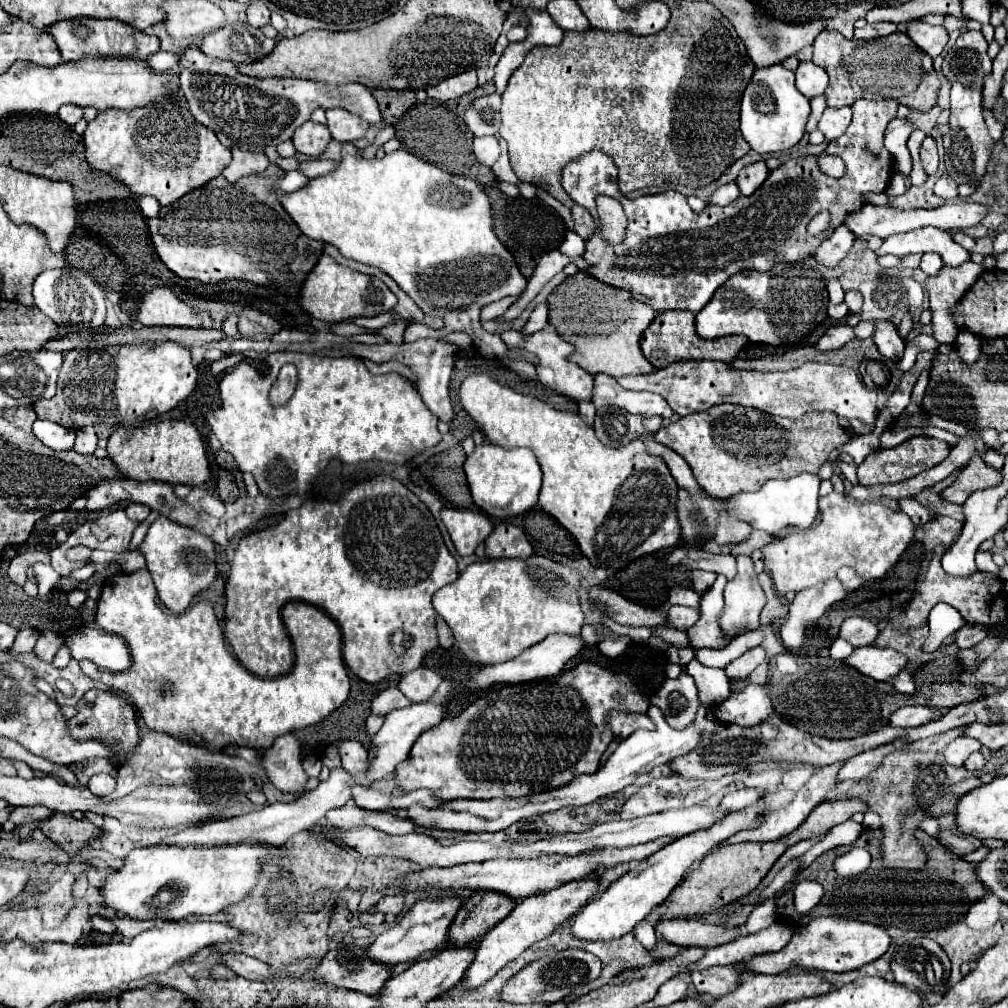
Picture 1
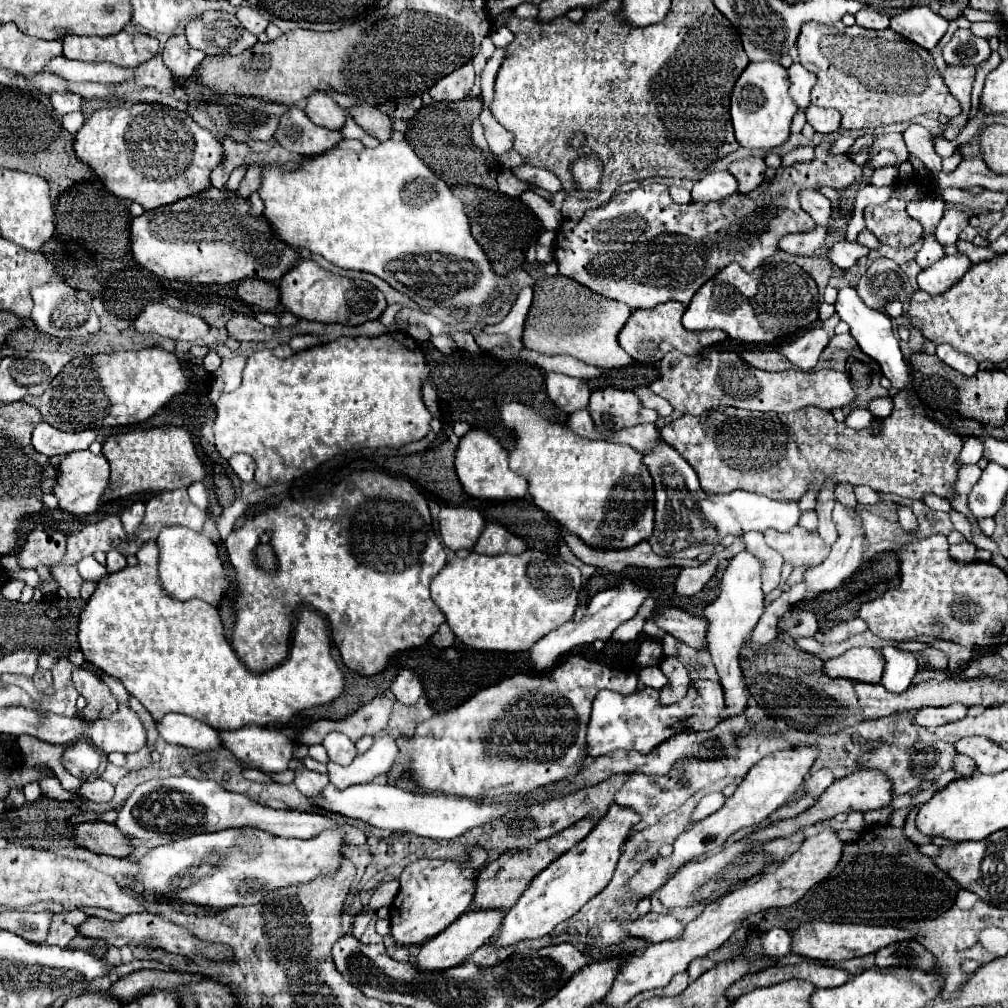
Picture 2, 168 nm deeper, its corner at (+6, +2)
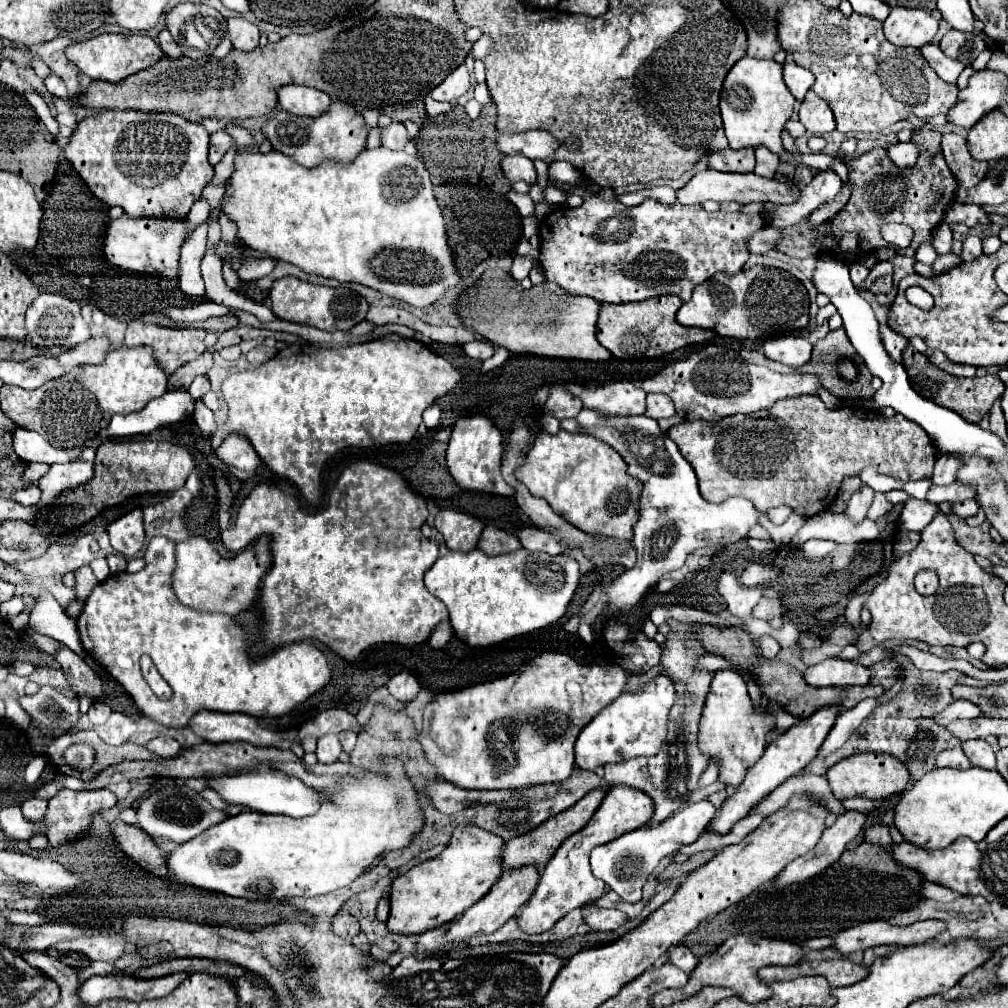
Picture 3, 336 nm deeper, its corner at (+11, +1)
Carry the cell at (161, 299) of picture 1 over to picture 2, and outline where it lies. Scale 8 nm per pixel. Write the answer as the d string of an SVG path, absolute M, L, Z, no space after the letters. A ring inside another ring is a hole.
M150 303L134 321L134 331L176 341L198 341L208 335L208 325L188 311L176 311L162 303Z

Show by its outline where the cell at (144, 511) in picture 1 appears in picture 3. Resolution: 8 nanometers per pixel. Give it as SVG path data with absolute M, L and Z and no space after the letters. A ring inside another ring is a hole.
M139 508L131 510L129 514L121 516L113 524L109 524L109 538L111 546L123 554L123 556L133 556L141 550L145 542L145 532L143 532L143 514Z

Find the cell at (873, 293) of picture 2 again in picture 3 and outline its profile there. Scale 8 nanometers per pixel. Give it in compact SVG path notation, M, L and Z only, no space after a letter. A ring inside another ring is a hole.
M891 276L877 278L877 280L871 284L871 288L869 288L869 292L873 292L873 294L889 294L891 290L893 290L893 278L891 278Z

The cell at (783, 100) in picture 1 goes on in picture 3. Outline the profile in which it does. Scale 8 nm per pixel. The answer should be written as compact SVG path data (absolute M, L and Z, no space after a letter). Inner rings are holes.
M743 56L727 74L721 90L721 118L729 140L729 148L757 148L765 146L775 154L783 154L781 130L791 118L795 98L783 82L783 66L775 60L757 60Z

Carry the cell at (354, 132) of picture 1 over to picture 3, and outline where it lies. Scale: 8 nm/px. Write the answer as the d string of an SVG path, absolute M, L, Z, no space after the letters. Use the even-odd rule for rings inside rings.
M283 86L279 90L279 106L297 116L317 118L333 104L331 96L309 86Z

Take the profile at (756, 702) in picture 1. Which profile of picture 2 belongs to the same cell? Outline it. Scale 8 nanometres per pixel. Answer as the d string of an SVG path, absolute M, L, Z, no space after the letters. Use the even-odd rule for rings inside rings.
M692 681L688 685L688 693L684 699L672 705L662 705L658 701L660 691L652 687L644 687L642 691L634 691L630 695L620 695L614 691L600 691L594 699L592 717L588 723L586 735L586 753L590 757L600 757L612 753L616 749L624 751L640 751L650 753L658 743L670 739L680 731L702 731L716 727L722 719L724 695L720 683L714 681Z

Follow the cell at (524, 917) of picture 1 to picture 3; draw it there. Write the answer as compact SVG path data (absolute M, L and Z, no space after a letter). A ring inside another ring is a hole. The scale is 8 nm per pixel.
M613 786L603 798L593 818L589 820L589 824L581 832L575 832L573 836L569 836L559 846L555 856L549 860L543 874L539 876L539 882L531 898L523 904L523 914L517 918L517 926L527 934L541 934L551 930L555 922L561 920L571 910L601 898L605 894L605 884L591 874L591 868L589 868L591 850L595 846L609 844L613 838L619 838L621 834L641 828L651 816L653 816L653 802L649 800L649 796L645 796L637 788Z

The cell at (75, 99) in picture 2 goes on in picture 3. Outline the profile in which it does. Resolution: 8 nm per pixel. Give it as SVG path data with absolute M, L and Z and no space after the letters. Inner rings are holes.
M51 74L49 78L45 78L45 86L47 86L47 90L49 90L55 98L69 98L69 92L67 92L67 88L65 88L65 82L63 82L59 76L55 76L55 74Z

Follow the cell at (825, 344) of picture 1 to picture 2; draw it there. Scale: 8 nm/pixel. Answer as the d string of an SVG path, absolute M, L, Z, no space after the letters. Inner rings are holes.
M812 329L812 331L806 331L802 337L796 337L794 341L786 343L780 349L780 353L798 369L810 371L818 363L818 357L822 349L828 345L828 341L830 337L824 329Z

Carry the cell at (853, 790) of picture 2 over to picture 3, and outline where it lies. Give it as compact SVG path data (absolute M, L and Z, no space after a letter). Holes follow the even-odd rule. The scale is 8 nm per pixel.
M855 754L855 756L841 760L841 764L835 764L833 768L829 768L827 780L829 780L831 792L841 802L847 798L857 798L857 796L881 802L881 800L891 798L893 794L903 792L909 786L909 772L893 756L887 756L887 754Z

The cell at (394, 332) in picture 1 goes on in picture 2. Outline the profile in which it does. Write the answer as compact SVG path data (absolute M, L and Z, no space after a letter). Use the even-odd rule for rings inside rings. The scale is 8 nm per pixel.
M402 331L380 337L340 337L332 343L310 347L288 359L278 359L270 349L256 351L248 357L238 389L224 393L216 401L216 449L224 459L234 453L248 453L256 459L256 483L276 485L300 479L316 471L342 451L356 445L364 447L400 447L420 441L430 431L432 415L422 401L422 385L430 369L422 349Z

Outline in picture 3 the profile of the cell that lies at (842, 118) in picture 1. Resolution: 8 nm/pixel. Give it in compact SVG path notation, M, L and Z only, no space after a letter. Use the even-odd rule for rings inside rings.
M807 92L805 100L799 108L799 120L801 124L815 136L827 134L835 130L835 116L825 100L821 100L815 92Z

